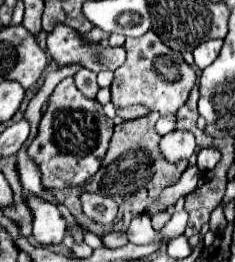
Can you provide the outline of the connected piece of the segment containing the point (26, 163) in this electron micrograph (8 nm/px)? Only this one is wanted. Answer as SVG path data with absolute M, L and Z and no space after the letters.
M22 148L18 152L18 172L20 172L20 180L22 180L22 186L28 190L28 192L34 192L38 196L42 196L44 200L52 202L52 204L58 204L50 194L44 192L42 184L40 184L40 172L38 168L34 168L32 160L26 156L26 148Z

